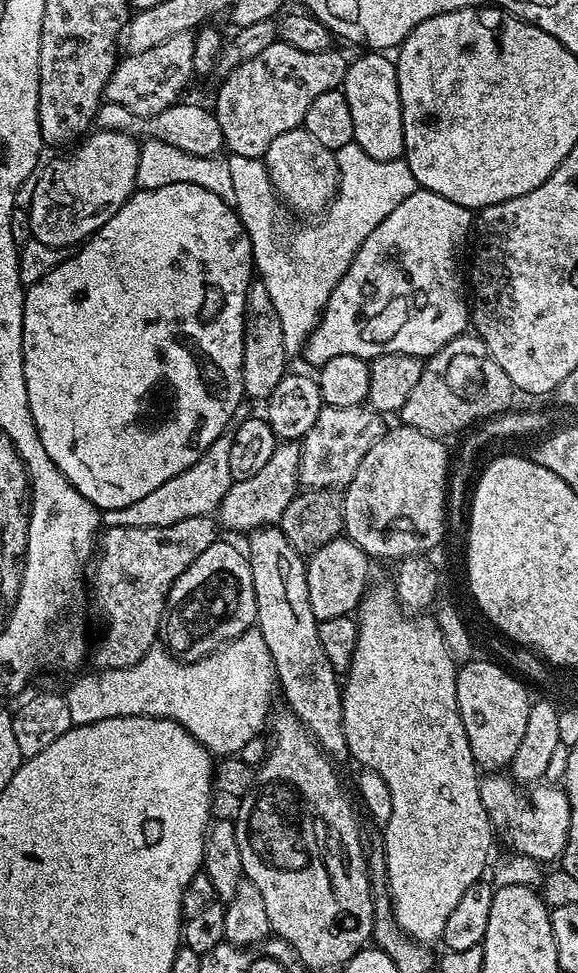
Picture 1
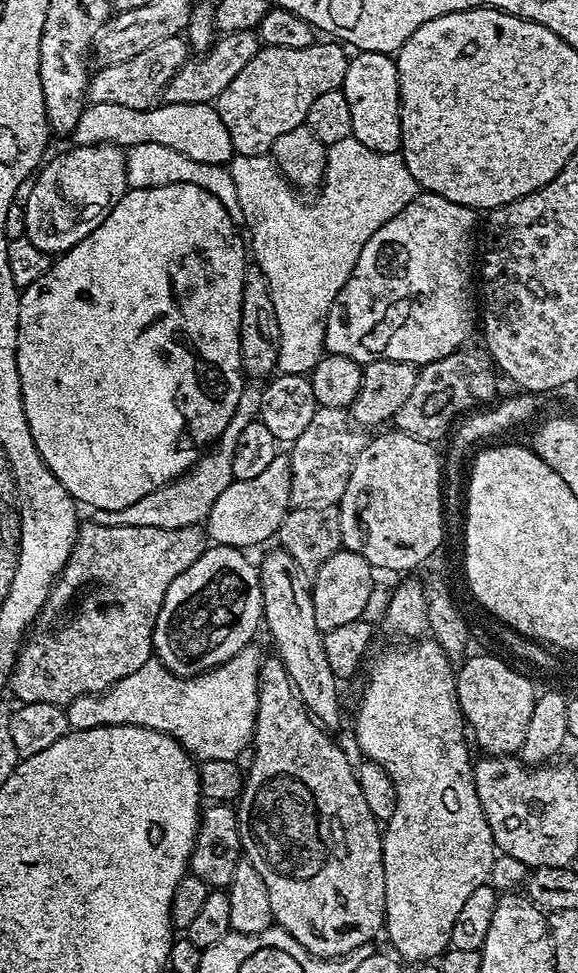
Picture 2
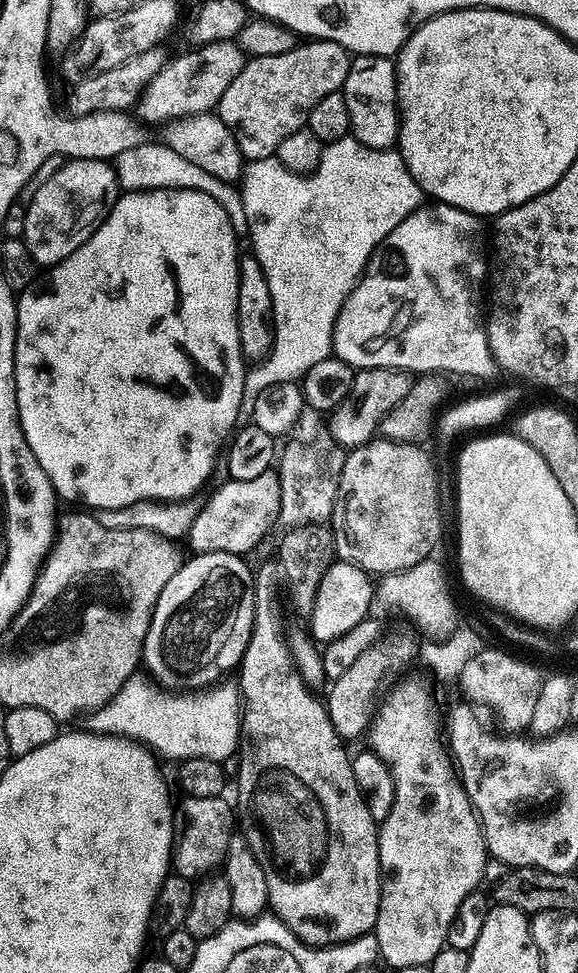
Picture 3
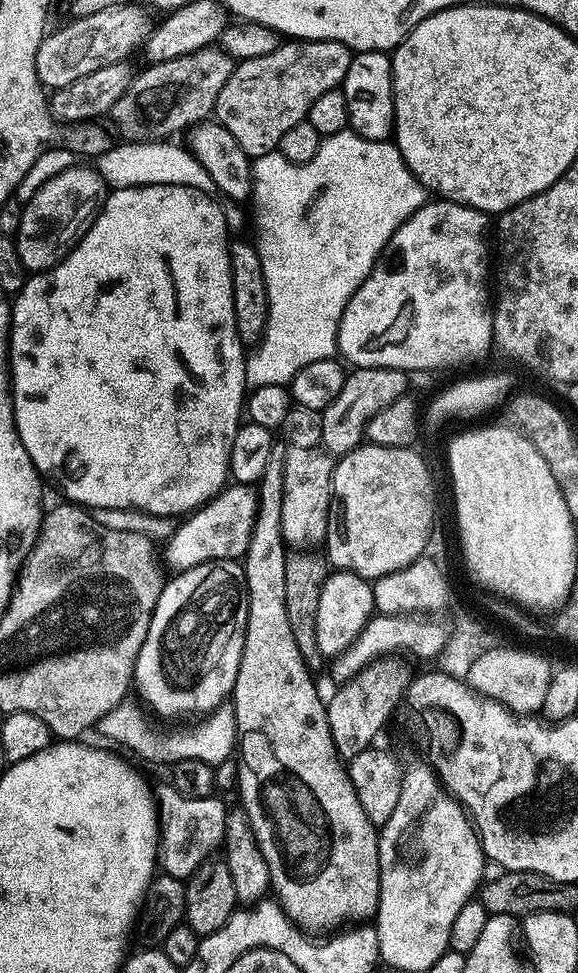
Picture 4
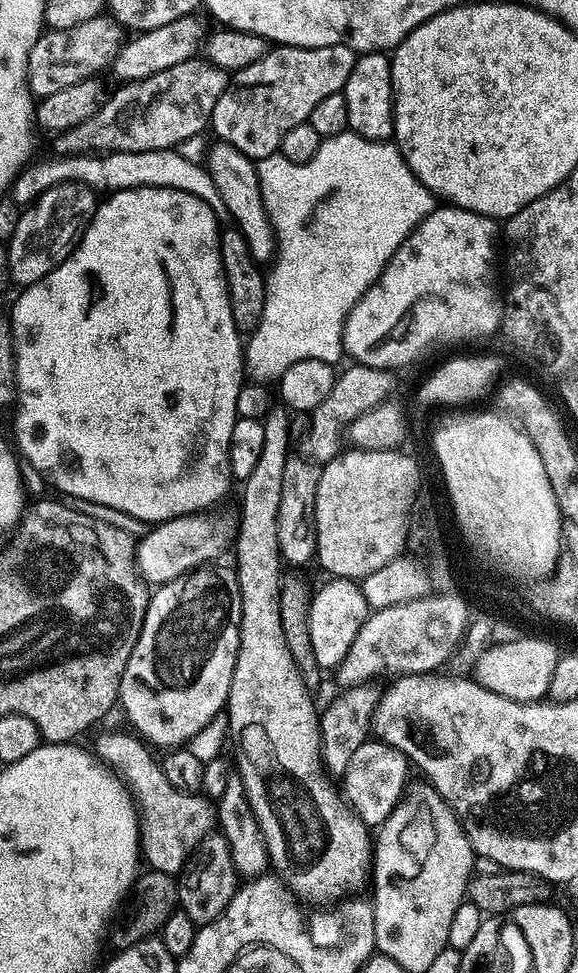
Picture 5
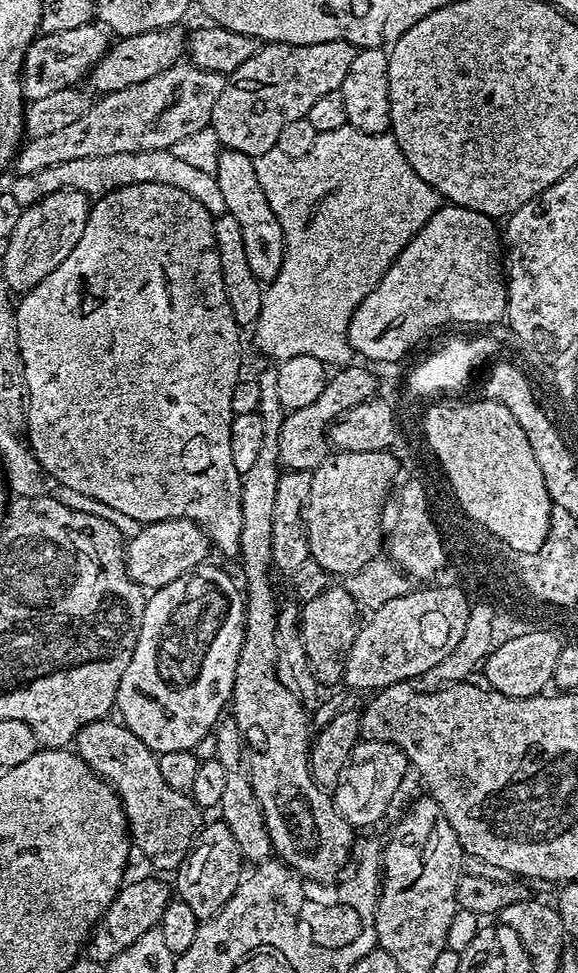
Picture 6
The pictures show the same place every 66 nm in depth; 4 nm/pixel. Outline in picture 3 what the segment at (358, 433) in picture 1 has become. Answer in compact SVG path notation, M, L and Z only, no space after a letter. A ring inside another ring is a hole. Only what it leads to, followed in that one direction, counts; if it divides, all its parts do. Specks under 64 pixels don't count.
M305 410L287 437L288 445L283 445L278 456L278 475L280 478L280 518L285 529L296 528L299 524L322 524L331 521L334 505L340 491L340 475L344 465L345 449L332 437L329 421L319 412Z

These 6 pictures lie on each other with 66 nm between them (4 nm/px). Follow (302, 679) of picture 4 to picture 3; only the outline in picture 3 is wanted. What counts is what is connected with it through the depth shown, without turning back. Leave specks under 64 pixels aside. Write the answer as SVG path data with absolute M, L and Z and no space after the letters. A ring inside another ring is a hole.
M275 567L273 568L264 568L261 572L255 573L256 617L250 634L250 642L238 665L238 670L241 671L238 687L242 697L242 739L238 749L240 777L236 780L234 804L238 809L239 831L246 839L250 850L256 855L266 876L266 884L269 887L268 908L274 913L276 919L281 920L302 943L310 944L313 948L326 948L329 944L344 944L359 936L367 936L376 927L378 906L380 905L380 834L378 822L370 814L358 782L354 782L352 756L344 749L345 741L335 732L335 726L331 724L325 705L320 698L318 700L315 697L317 695L313 689L304 683L304 679L298 674L296 664L292 661L292 652L288 649L286 639L286 628L280 625L280 602L276 598L276 583L281 583L282 576Z

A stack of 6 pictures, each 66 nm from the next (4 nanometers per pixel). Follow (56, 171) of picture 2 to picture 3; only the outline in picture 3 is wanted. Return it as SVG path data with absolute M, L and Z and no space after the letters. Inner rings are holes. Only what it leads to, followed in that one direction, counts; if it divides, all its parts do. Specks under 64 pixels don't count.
M72 158L69 164L61 163L56 172L38 186L34 198L26 205L28 213L22 239L32 240L32 232L36 232L36 240L40 240L40 244L28 250L37 265L51 266L74 254L74 250L78 250L78 246L82 246L82 242L86 242L108 217L121 192L115 167L107 160Z

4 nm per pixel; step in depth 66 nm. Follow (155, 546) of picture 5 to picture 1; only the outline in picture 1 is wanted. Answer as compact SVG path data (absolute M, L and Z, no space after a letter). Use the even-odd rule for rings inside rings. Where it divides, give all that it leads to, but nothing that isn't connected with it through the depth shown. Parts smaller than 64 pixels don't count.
M281 441L277 443L275 452L270 456L270 462L245 480L233 483L226 496L222 498L218 509L218 520L232 532L251 533L253 528L263 528L275 525L282 518L286 506L298 494L301 487L298 478L298 458L300 457L300 445L297 441Z

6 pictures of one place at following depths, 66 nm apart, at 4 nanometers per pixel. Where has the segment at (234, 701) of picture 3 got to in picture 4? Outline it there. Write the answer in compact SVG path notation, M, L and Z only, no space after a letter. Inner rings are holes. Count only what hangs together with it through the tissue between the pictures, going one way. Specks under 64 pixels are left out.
M123 702L116 708L111 708L94 725L94 728L106 739L121 744L121 746L116 746L121 749L129 748L130 751L137 752L144 760L165 760L165 765L171 766L178 760L194 758L215 766L229 759L237 751L236 710L231 703L224 702L209 711L203 718L205 720L200 720L189 728L180 728L177 732L159 732L158 729L152 728L151 722L144 717L144 712L138 705Z

